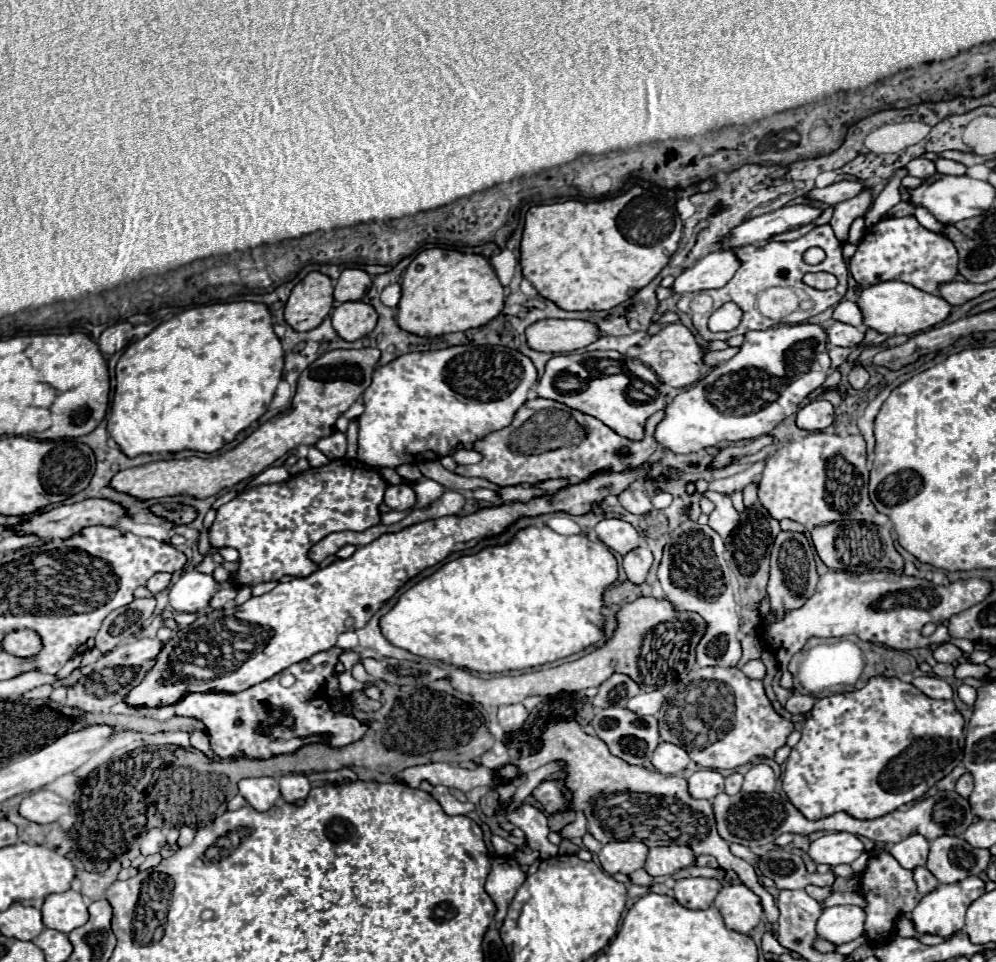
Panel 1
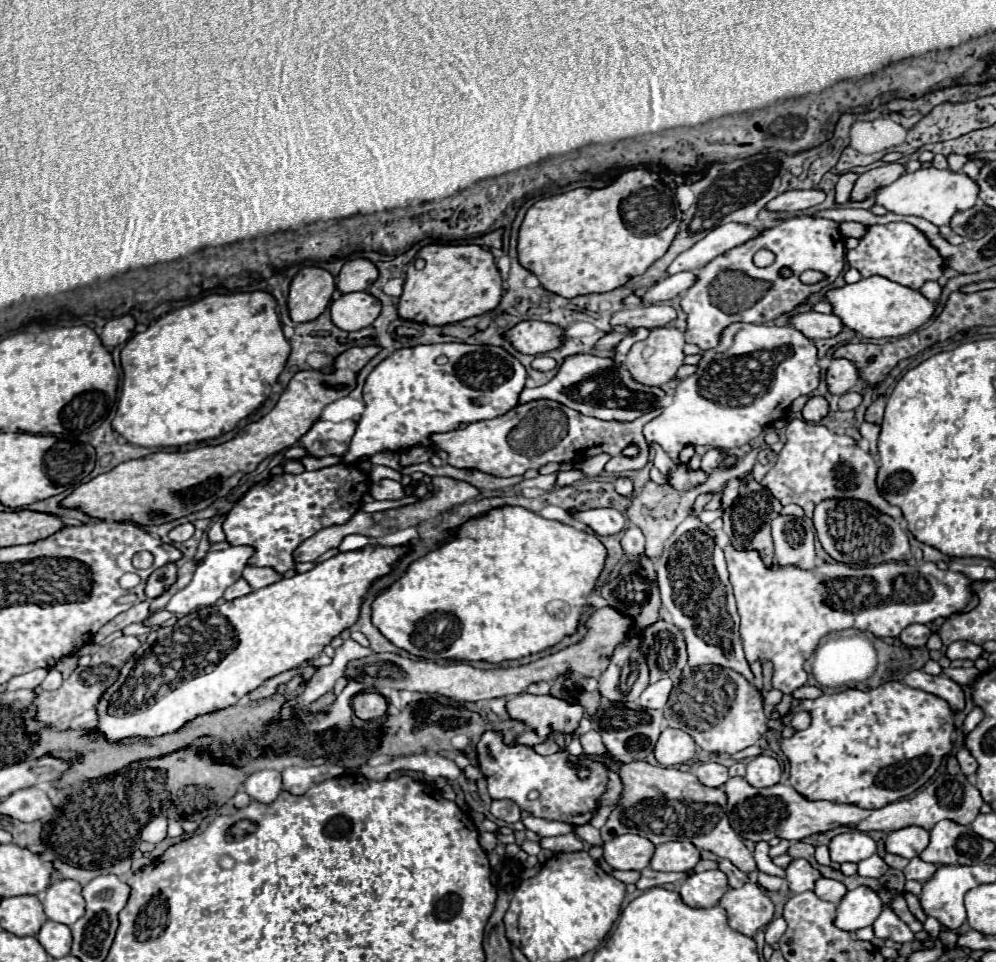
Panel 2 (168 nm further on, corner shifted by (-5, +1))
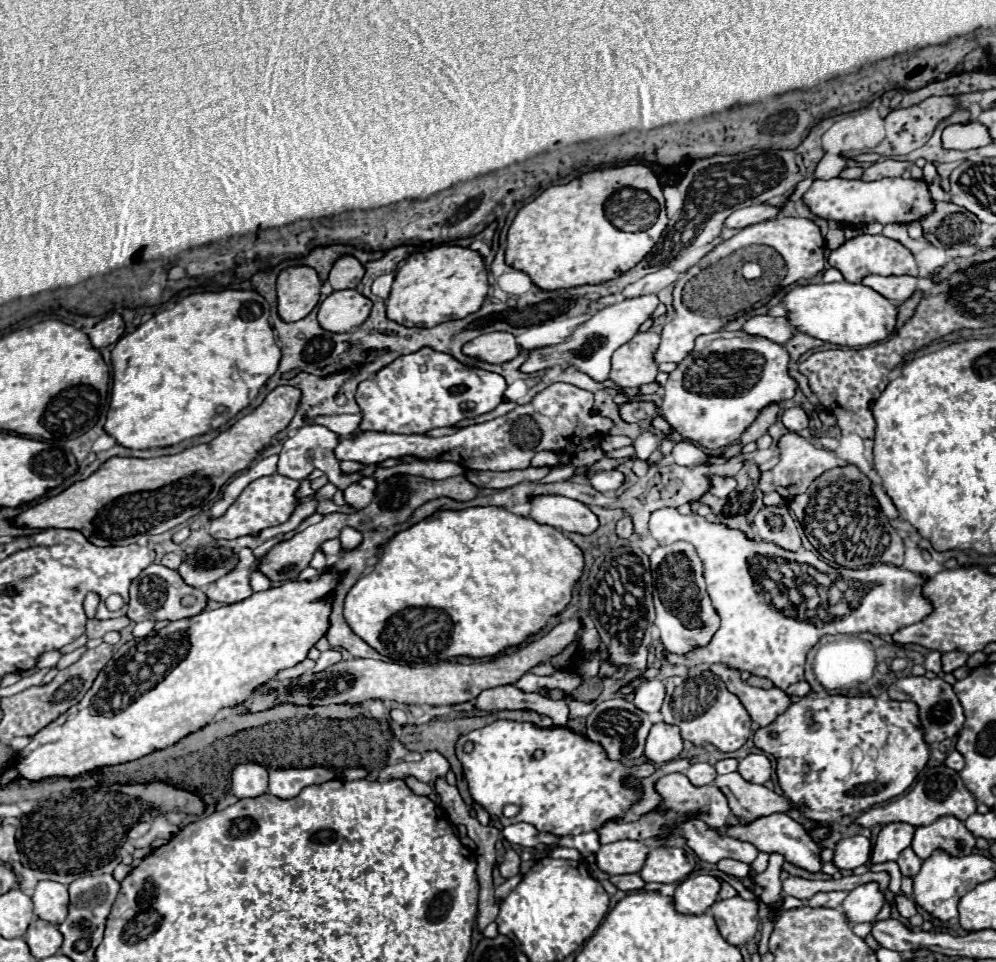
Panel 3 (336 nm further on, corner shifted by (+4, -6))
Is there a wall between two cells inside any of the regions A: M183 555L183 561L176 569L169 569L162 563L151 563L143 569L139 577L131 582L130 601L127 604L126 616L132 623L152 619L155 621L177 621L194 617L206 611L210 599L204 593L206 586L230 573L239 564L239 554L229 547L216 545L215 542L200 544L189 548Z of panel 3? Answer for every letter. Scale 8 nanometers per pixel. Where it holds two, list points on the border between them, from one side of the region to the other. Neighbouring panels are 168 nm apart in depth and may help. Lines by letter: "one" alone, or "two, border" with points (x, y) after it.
A: two, border (175, 570), (189, 584), (203, 589)

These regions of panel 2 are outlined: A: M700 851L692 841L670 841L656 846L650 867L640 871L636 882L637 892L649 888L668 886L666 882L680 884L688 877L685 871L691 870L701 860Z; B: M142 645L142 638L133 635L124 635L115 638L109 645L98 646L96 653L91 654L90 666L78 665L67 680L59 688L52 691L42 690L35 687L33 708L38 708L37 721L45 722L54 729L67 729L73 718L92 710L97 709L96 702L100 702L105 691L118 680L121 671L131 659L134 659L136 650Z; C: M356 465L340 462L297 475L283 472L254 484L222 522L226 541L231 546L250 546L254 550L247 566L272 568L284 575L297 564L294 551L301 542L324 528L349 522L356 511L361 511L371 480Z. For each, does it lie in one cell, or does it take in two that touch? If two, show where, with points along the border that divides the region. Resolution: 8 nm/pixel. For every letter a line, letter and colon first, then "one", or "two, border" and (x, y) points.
A: two, border (650, 867), (666, 872), (684, 872)
B: one
C: one

